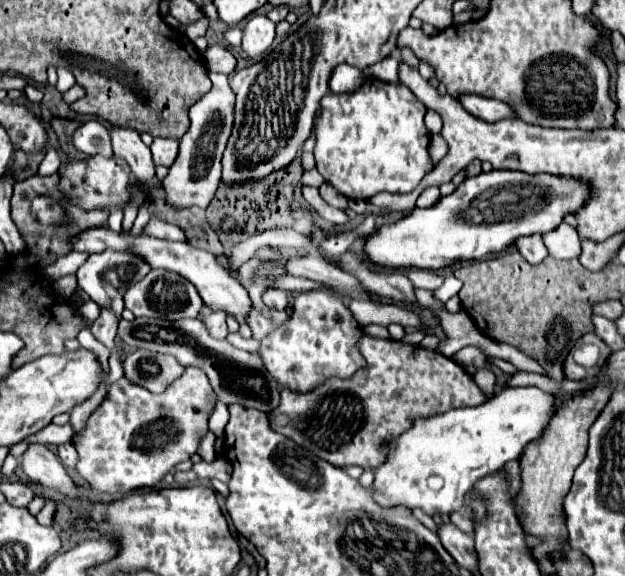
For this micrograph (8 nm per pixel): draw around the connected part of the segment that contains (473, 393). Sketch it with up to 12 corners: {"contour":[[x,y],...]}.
{"contour":[[363,335],[365,367],[281,389],[271,429],[375,469],[415,417],[487,401],[437,351]]}

